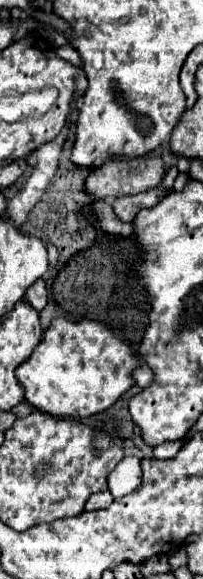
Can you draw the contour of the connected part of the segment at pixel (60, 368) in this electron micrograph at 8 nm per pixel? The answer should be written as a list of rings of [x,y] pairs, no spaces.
[[[60,317],[52,321],[32,357],[16,369],[16,379],[34,409],[52,417],[78,419],[112,407],[118,397],[134,385],[130,373],[138,361],[140,355],[132,345],[106,325],[90,319],[70,323]]]

